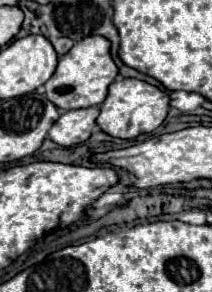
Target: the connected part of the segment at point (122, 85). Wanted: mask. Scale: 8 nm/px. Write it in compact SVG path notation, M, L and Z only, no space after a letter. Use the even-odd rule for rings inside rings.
M117 79L109 85L109 93L101 103L97 125L113 137L135 139L137 135L155 131L165 121L167 111L169 111L169 95L159 87L139 79Z

